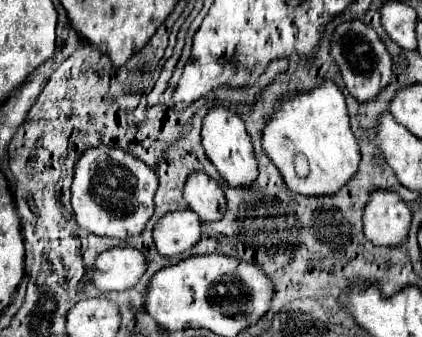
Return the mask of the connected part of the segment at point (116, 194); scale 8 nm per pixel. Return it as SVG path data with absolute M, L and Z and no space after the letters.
M92 147L86 149L74 165L72 209L82 229L96 235L126 239L144 231L154 211L156 189L156 173L132 153L118 147Z

